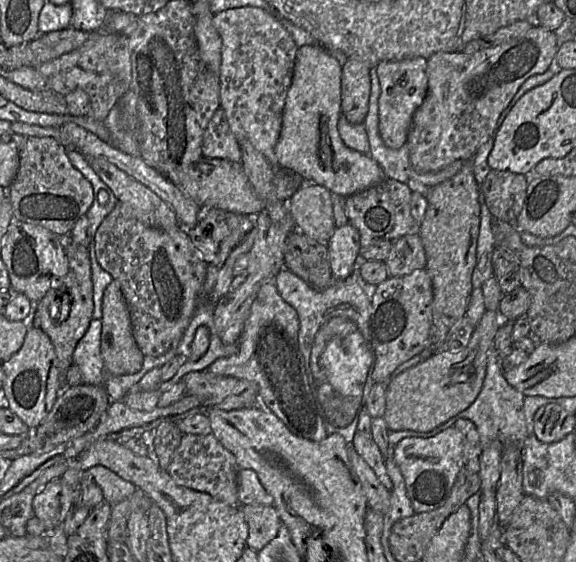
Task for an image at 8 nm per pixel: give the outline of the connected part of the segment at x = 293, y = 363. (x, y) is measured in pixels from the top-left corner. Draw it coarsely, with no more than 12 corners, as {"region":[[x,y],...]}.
{"region":[[261,286],[238,351],[207,371],[255,383],[296,436],[328,433],[298,346],[297,311]]}

